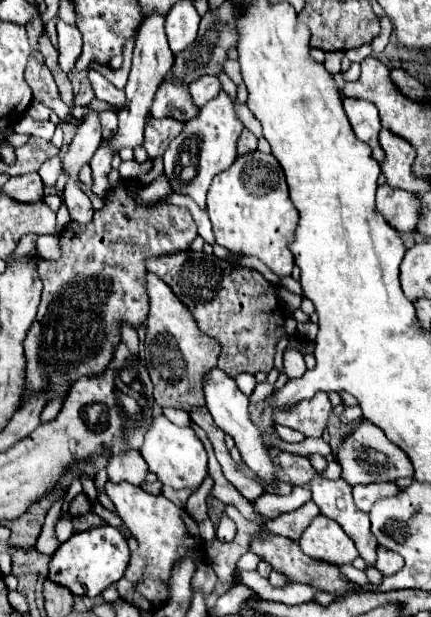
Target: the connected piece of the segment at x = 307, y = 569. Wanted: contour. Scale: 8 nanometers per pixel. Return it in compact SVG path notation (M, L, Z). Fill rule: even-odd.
M260 529L252 535L250 551L256 553L258 557L262 557L264 561L268 561L276 571L282 571L284 575L288 575L296 583L300 583L300 581L302 583L312 583L314 587L320 587L320 591L328 591L328 593L336 593L336 595L344 595L348 591L348 579L340 573L340 569L332 563L318 561L318 559L312 559L312 557L304 555L298 547L298 541L286 539L282 535L272 535L272 533Z

